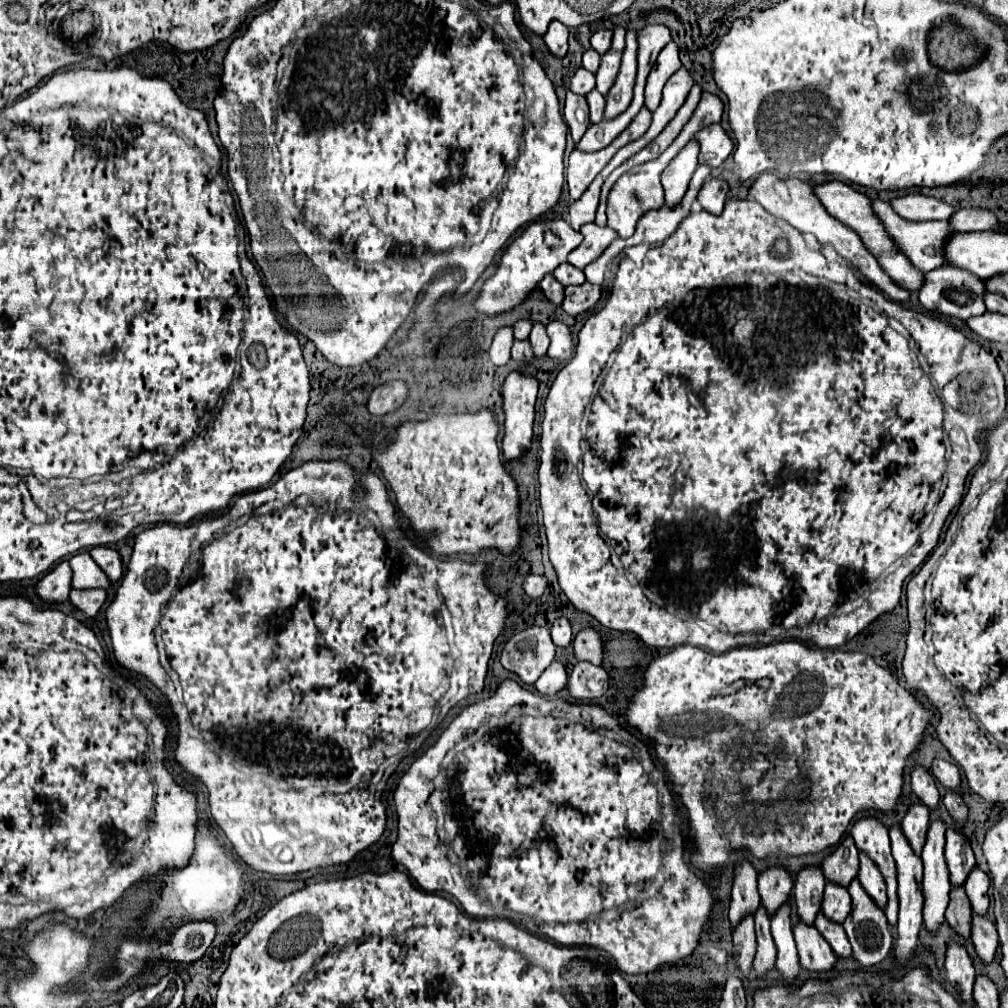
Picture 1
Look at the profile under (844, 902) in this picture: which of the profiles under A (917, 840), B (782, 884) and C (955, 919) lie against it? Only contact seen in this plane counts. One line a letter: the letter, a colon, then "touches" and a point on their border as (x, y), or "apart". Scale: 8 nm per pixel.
A: apart
B: apart
C: apart

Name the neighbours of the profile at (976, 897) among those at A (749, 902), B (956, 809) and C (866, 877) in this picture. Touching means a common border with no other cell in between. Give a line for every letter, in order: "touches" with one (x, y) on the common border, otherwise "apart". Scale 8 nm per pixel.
A: apart
B: apart
C: apart

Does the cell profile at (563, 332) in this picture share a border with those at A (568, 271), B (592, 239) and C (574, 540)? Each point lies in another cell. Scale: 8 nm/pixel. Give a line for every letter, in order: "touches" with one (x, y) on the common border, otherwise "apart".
A: apart
B: apart
C: touches (573, 351)

